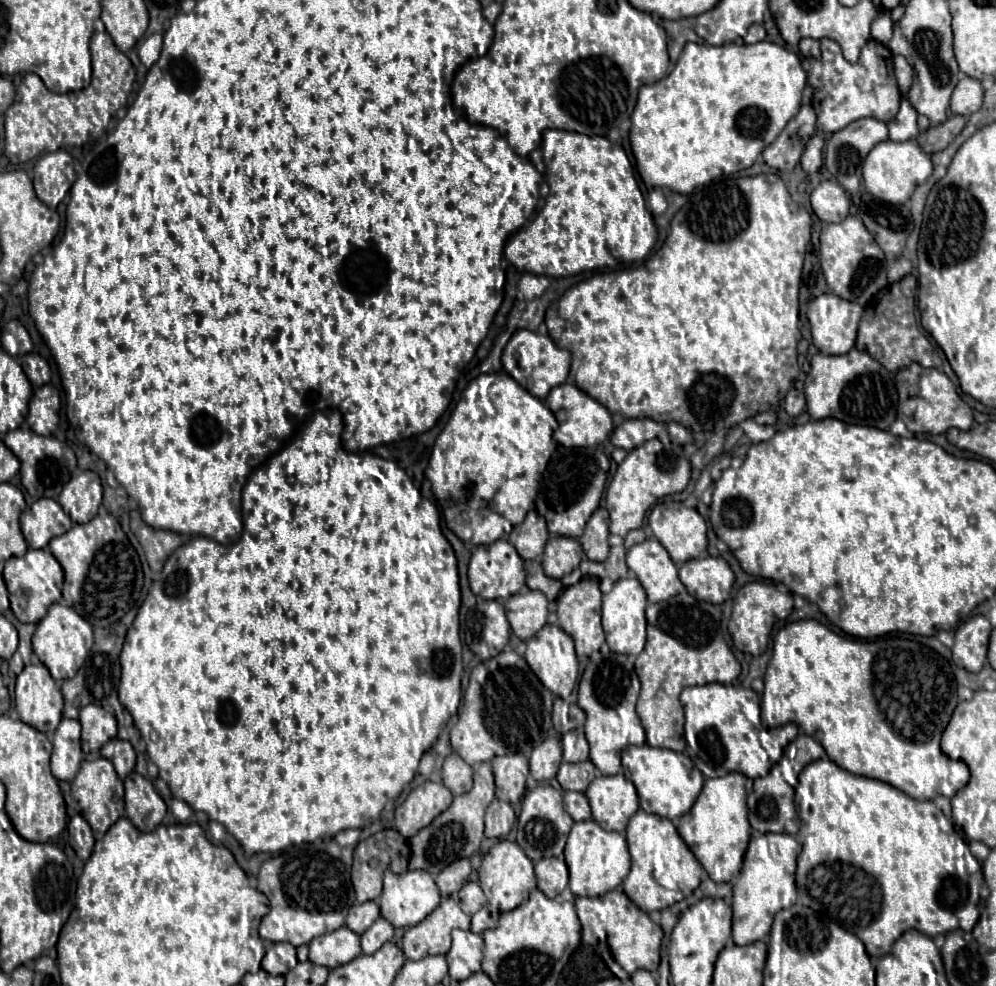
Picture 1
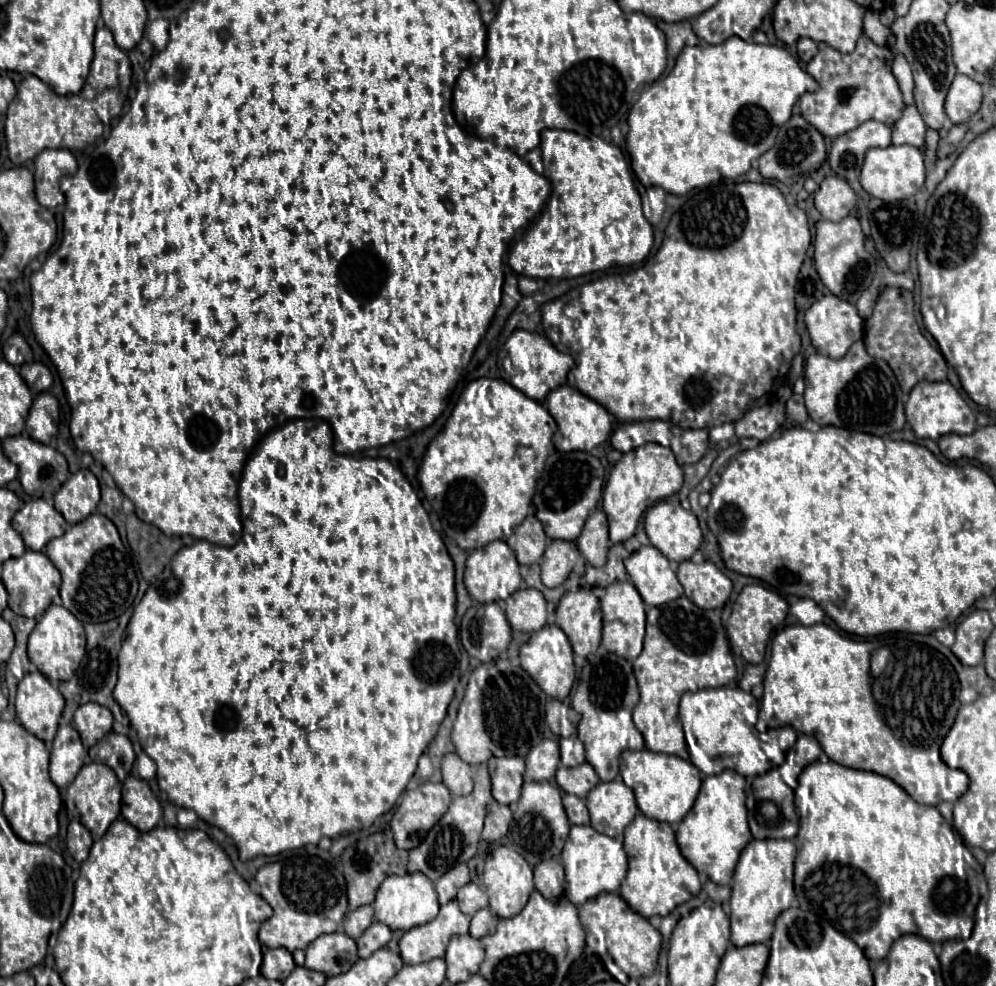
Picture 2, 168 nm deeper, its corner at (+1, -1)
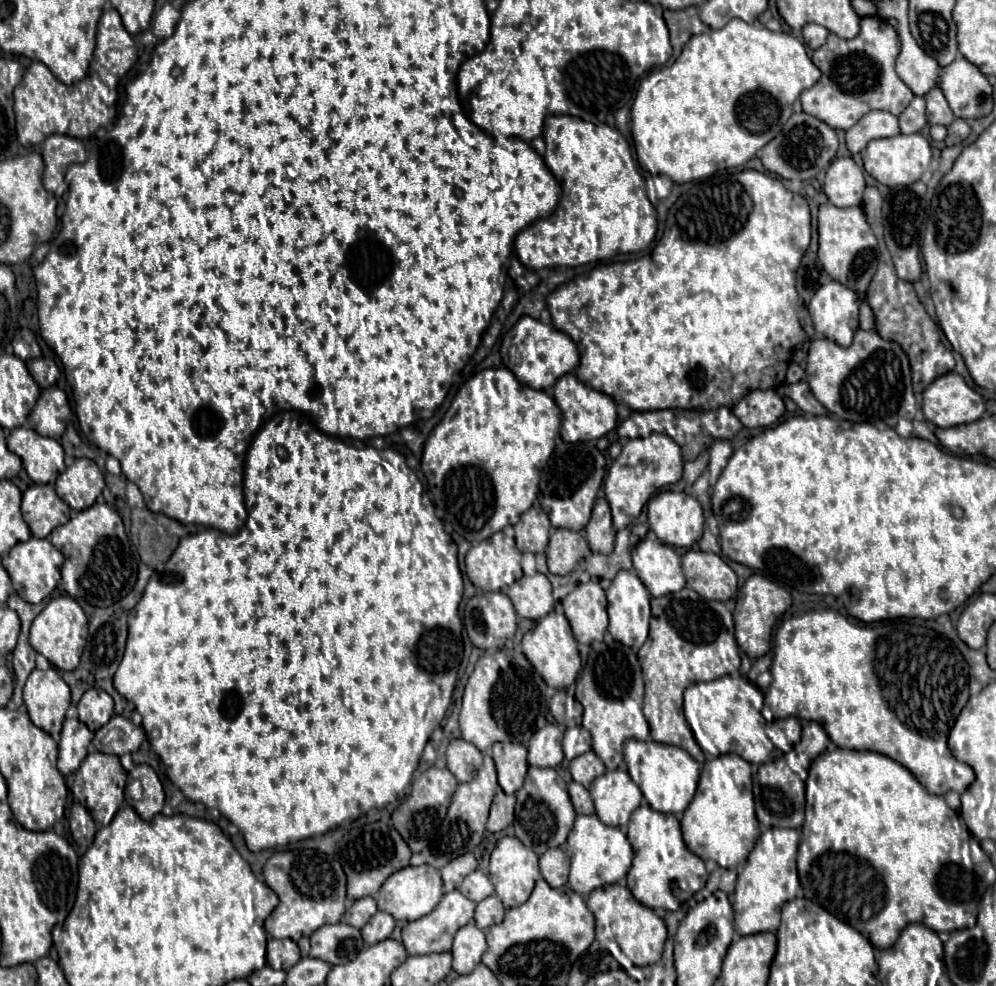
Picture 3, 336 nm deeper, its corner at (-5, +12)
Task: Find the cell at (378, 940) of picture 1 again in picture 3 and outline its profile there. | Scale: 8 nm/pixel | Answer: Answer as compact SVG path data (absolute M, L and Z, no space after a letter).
M377 912L375 916L371 916L371 920L361 928L361 934L363 934L363 940L365 944L377 944L385 938L391 936L395 928L395 918L387 912Z

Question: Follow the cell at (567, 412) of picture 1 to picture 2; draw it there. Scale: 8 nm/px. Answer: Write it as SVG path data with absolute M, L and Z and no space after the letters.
M561 385L549 393L547 409L559 427L553 436L553 443L560 451L591 451L593 447L607 441L613 432L612 416L607 413L607 409L569 385Z

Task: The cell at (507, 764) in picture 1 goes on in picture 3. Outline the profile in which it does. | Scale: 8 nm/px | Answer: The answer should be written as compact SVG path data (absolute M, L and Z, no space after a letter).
M519 742L509 744L493 744L493 760L497 766L499 786L505 794L515 794L525 780L527 774L527 748Z

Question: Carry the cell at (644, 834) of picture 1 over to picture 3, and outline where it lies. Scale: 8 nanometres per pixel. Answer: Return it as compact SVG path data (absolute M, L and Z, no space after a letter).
M641 804L627 826L627 838L633 846L635 858L627 872L627 888L647 908L677 910L707 882L707 870L699 856L695 856L681 838L679 820L673 814L653 810L649 804Z

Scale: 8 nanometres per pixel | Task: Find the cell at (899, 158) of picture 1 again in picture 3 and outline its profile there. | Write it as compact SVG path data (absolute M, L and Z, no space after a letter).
M899 134L893 138L879 138L867 144L863 152L863 164L867 174L871 174L877 182L895 188L895 186L909 186L917 182L923 172L927 172L931 164L931 146L923 134Z

